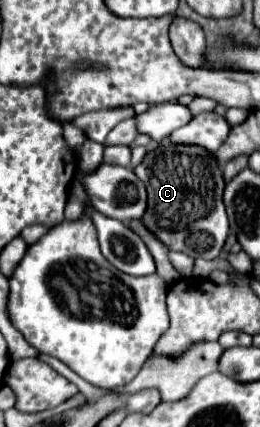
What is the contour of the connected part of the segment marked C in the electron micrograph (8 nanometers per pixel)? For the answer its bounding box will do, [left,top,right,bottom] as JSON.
[135,145,229,259]

